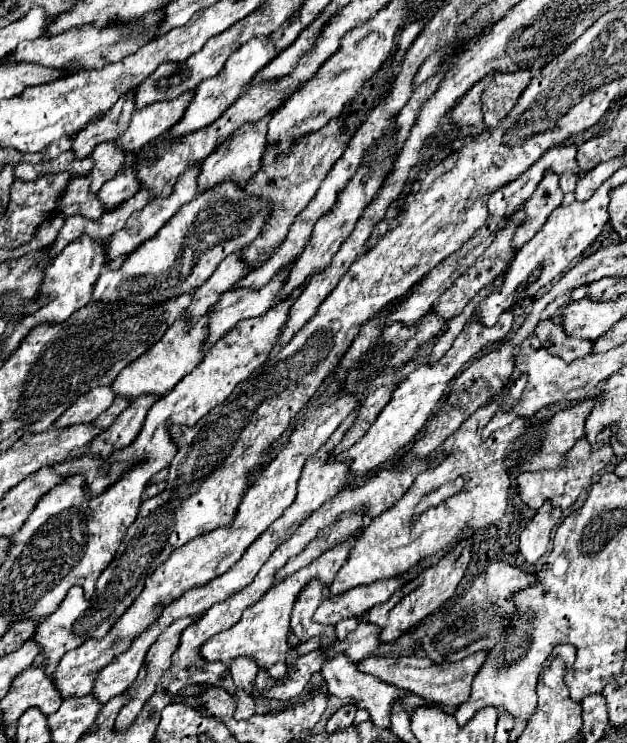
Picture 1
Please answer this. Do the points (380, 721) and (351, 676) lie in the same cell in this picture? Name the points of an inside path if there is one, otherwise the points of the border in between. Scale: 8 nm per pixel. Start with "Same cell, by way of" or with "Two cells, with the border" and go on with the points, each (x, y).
Same cell, by way of (365, 691)

